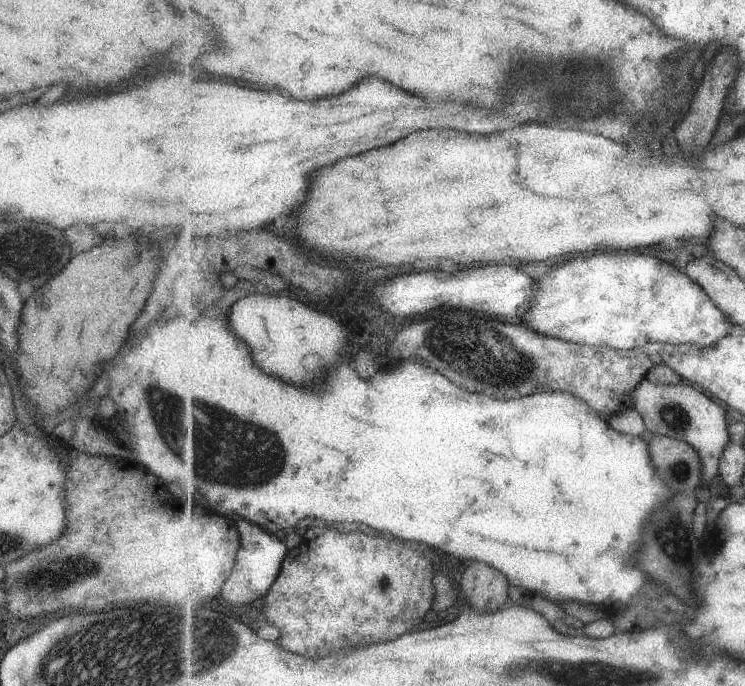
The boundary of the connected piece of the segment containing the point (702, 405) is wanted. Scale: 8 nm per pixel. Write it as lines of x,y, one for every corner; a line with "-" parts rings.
645,377
639,386
634,387
634,408
643,417
648,430
655,435
665,435
691,444
703,460
704,482
717,482
723,454
729,446
727,412
705,391
697,390
689,384
663,386
653,384

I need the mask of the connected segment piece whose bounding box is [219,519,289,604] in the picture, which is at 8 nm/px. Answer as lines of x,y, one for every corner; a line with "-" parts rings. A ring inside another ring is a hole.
241,519
238,521
241,531
241,548
237,552
237,560
233,566
231,576
223,584
219,596
223,596
231,604
249,604
253,600
261,600
271,590
273,582
279,578
283,560
289,554
289,546
284,540
279,540
275,534
270,533
262,526
251,521

